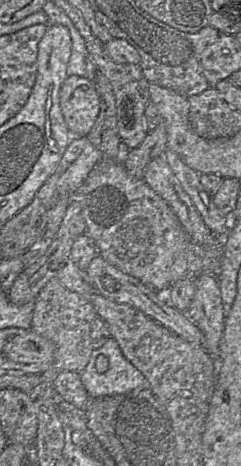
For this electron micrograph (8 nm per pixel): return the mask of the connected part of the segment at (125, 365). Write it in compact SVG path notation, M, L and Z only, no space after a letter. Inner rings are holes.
M109 338L101 348L93 350L89 361L81 373L81 381L92 399L148 388L145 376L123 355L113 338ZM100 355L108 358L105 373L96 370L95 362Z

